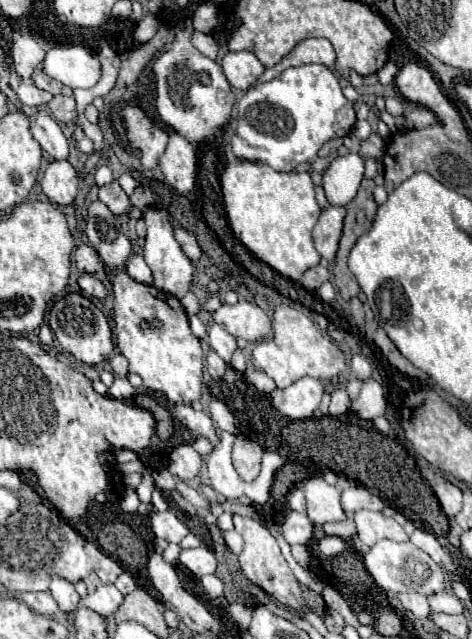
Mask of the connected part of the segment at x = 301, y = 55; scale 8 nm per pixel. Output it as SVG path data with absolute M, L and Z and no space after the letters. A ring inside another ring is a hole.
M308 38L304 42L300 42L288 56L284 56L276 66L266 68L264 74L256 80L254 86L268 82L272 78L276 78L280 72L284 72L290 66L302 66L302 64L324 64L328 68L334 68L336 62L336 54L332 44L326 38Z

